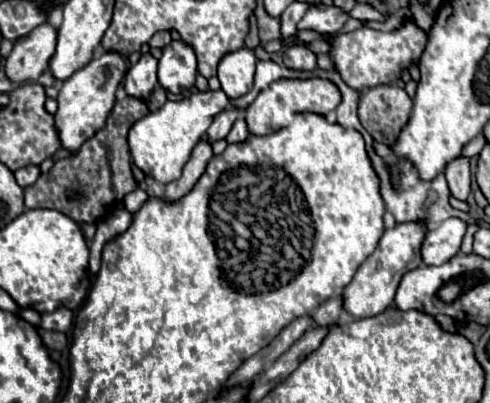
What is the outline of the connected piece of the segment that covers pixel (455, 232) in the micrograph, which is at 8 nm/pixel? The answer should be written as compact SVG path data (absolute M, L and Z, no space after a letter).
M448 218L434 226L422 242L422 260L428 266L438 266L450 260L462 246L468 224L460 218Z

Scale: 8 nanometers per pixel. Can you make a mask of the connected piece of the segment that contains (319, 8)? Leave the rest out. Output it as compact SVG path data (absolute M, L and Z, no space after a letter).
M314 4L304 14L304 18L297 24L298 30L318 30L318 32L338 32L344 22L348 20L348 14L338 12L334 6Z

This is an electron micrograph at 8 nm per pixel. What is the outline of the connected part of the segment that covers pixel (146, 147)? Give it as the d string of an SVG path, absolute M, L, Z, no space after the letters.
M206 90L206 92L194 92L182 100L168 100L156 112L146 114L128 132L128 146L134 164L144 174L164 184L178 180L182 166L190 158L192 148L206 134L214 116L222 112L228 104L230 98L222 90Z

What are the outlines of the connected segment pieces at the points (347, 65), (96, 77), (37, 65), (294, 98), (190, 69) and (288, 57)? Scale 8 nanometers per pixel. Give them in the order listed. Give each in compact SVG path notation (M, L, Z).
M406 20L394 32L378 32L370 28L358 28L354 32L342 34L334 38L334 64L340 72L342 80L356 90L378 86L378 84L392 84L400 78L400 68L408 66L410 62L418 62L424 44L426 32L416 28L412 20Z
M104 52L98 58L92 58L82 70L74 72L68 80L62 82L60 94L58 94L58 112L54 114L56 118L56 128L60 130L60 142L62 148L76 152L82 142L92 138L96 132L100 132L106 124L108 114L114 108L116 100L116 90L128 70L128 58L122 56L120 52Z
M44 22L28 36L16 40L14 50L6 58L6 76L12 82L38 80L38 76L48 70L50 58L56 52L56 36L56 28Z
M280 78L272 82L266 90L262 90L256 100L246 108L246 124L252 134L270 134L276 132L292 122L292 116L298 112L316 112L316 114L328 114L342 102L342 94L338 92L336 84L330 84L330 80L324 78Z
M172 40L158 60L158 84L174 94L178 94L180 88L192 88L198 74L196 64L194 48L184 40Z
M294 44L284 50L284 64L294 70L312 70L316 66L316 54L304 44Z

